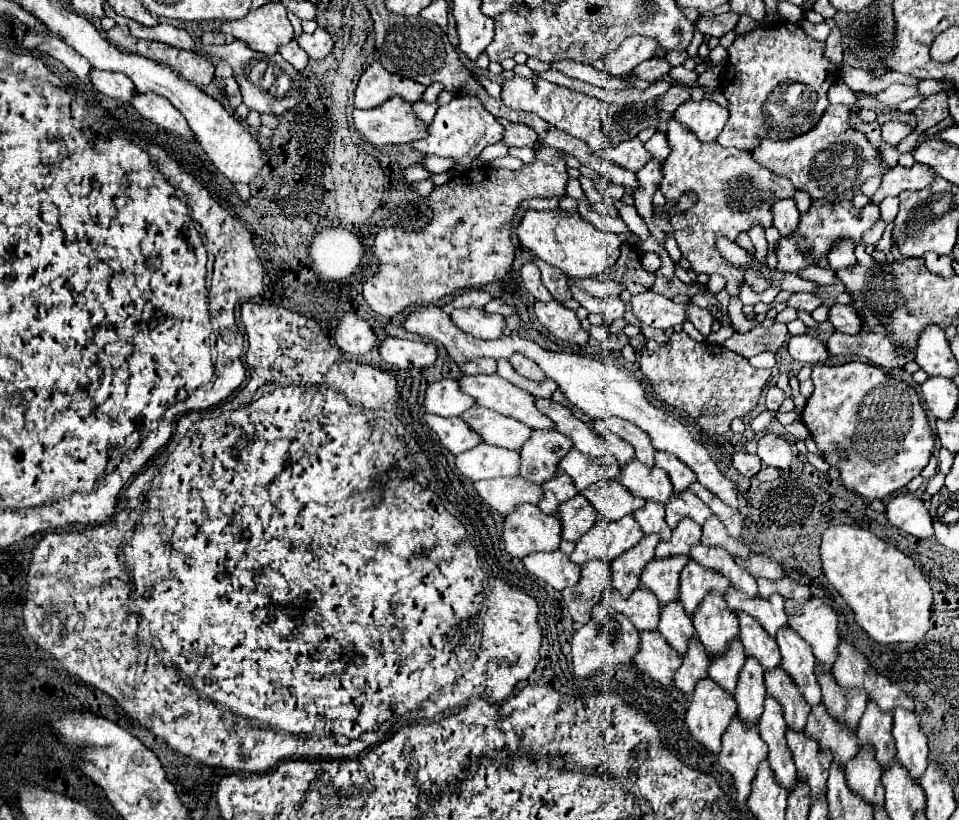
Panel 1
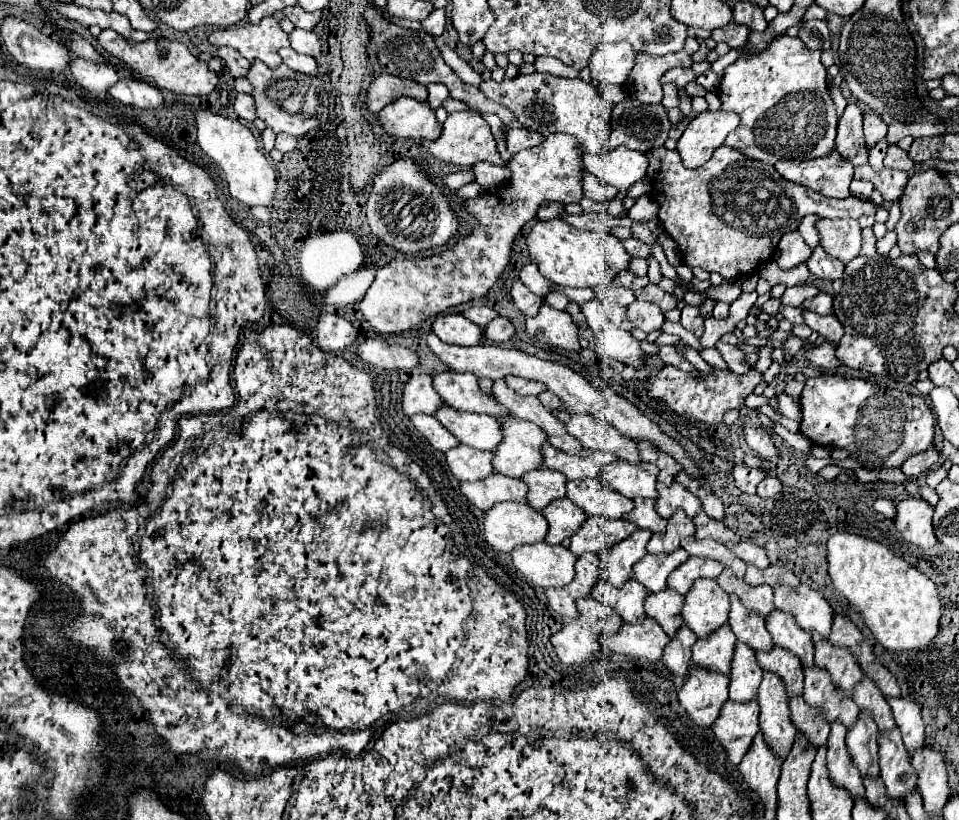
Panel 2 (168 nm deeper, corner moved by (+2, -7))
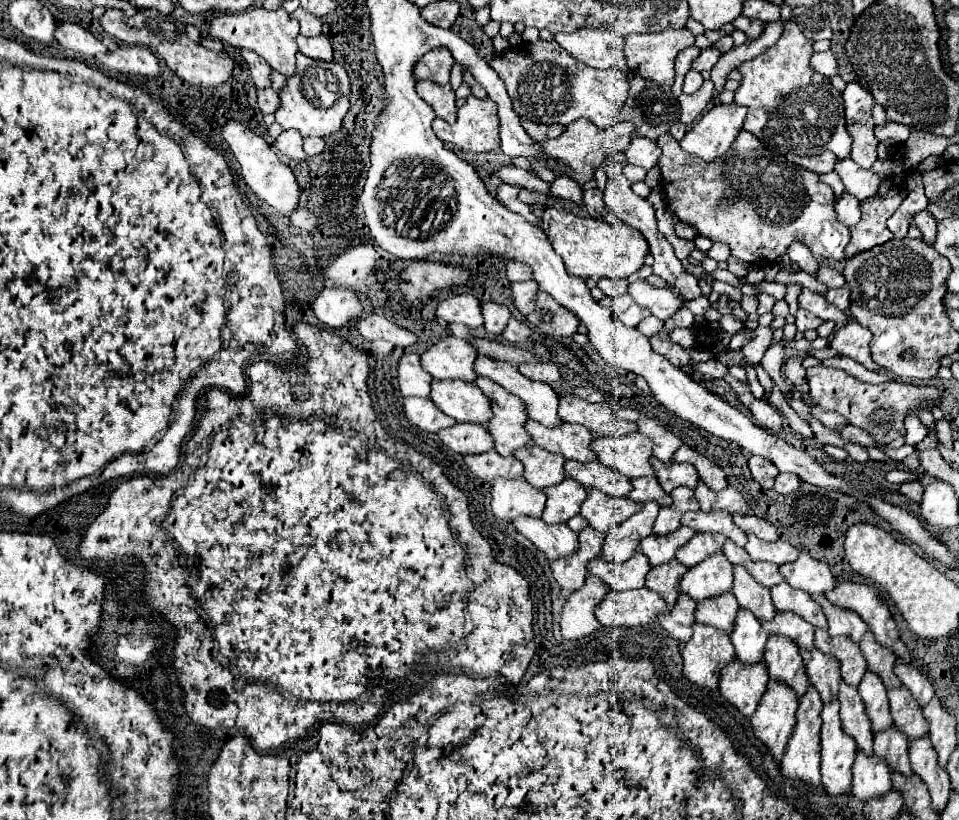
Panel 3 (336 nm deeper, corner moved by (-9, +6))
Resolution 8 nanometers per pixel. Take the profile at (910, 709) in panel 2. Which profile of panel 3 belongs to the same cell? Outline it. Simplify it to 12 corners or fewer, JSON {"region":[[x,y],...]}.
{"region":[[897,658],[895,674],[919,706],[933,698],[929,678]]}

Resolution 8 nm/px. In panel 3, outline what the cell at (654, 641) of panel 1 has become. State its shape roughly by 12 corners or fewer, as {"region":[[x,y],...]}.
{"region":[[649,590],[609,592],[595,608],[605,626],[647,626],[665,600]]}

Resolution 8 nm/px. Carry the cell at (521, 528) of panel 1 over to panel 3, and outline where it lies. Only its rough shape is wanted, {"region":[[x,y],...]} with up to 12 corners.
{"region":[[497,478],[493,514],[539,518],[543,490],[525,478]]}

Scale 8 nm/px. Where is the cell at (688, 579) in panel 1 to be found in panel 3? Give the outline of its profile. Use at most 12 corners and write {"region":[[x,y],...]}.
{"region":[[695,532],[693,540],[675,552],[691,568],[721,552],[723,534]]}

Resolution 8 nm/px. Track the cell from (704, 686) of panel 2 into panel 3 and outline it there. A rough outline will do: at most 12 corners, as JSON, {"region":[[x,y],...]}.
{"region":[[699,622],[679,646],[683,676],[717,688],[729,634]]}

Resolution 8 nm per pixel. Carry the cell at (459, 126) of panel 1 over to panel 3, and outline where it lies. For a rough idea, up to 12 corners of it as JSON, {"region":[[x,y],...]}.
{"region":[[469,96],[455,124],[433,122],[439,140],[461,150],[499,146],[497,104]]}

